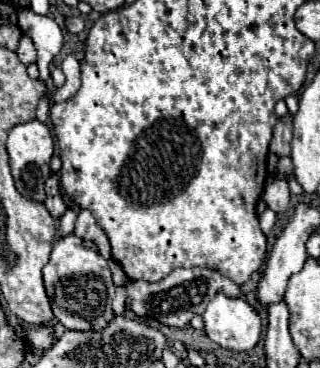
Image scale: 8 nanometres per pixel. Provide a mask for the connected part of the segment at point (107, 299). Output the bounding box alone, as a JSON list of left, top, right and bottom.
[43,234,115,332]

